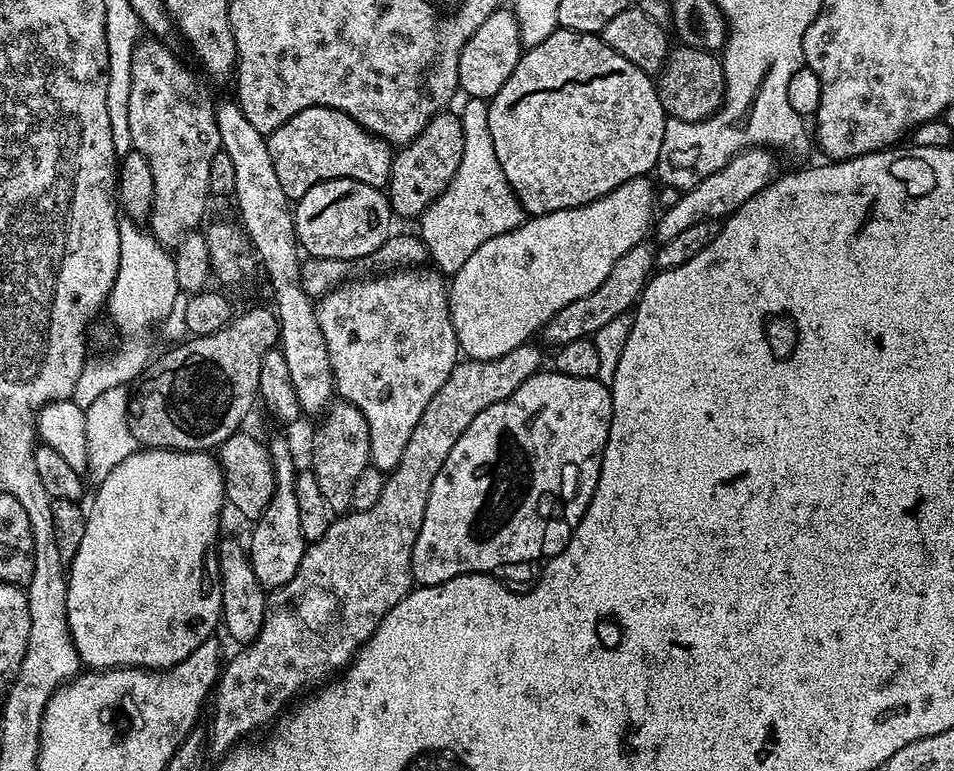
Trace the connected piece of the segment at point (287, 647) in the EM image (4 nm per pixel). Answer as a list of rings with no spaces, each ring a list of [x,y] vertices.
[[[529,342],[518,346],[510,350],[510,354],[502,354],[502,358],[465,359],[457,363],[442,390],[438,390],[438,394],[430,398],[426,410],[422,410],[422,418],[418,418],[418,426],[414,426],[414,434],[410,434],[410,442],[406,450],[402,450],[398,466],[387,473],[378,502],[374,502],[370,510],[352,510],[347,514],[337,515],[329,523],[328,529],[305,547],[298,574],[294,574],[294,578],[290,578],[290,582],[286,582],[281,588],[267,593],[268,605],[265,608],[263,605],[262,623],[255,640],[241,647],[240,653],[229,664],[227,661],[223,665],[210,700],[212,729],[206,732],[206,740],[210,748],[212,744],[216,754],[227,752],[229,748],[251,737],[248,735],[259,728],[267,729],[301,693],[323,685],[329,678],[347,668],[360,647],[372,637],[384,615],[407,592],[412,591],[412,551],[418,538],[418,530],[422,530],[430,486],[434,486],[434,478],[438,470],[442,470],[442,462],[446,462],[450,450],[454,450],[454,442],[466,431],[470,422],[474,422],[474,418],[478,418],[478,414],[482,414],[482,410],[490,405],[510,398],[510,394],[514,394],[514,390],[518,390],[518,386],[522,386],[526,378],[541,371],[540,352],[534,345],[535,343]]]

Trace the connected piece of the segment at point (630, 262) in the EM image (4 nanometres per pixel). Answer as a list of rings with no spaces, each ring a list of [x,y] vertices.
[[[641,242],[633,246],[625,256],[618,258],[618,262],[614,262],[614,270],[606,274],[606,282],[602,282],[602,286],[594,290],[594,294],[586,294],[586,298],[577,298],[570,302],[570,306],[562,306],[558,314],[545,322],[542,329],[545,342],[552,344],[551,346],[559,346],[566,342],[595,337],[596,332],[606,326],[606,322],[625,315],[635,305],[653,275],[655,263],[653,245]]]

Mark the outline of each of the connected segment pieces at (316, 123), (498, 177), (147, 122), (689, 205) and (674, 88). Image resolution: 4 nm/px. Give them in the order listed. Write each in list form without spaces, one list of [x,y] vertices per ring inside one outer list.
[[[310,106],[294,114],[270,133],[268,149],[270,158],[274,158],[278,182],[282,182],[282,190],[292,202],[300,200],[310,186],[338,178],[366,182],[366,186],[384,190],[392,173],[394,152],[388,141],[368,132],[350,114],[337,108]]]
[[[468,98],[463,102],[464,109],[458,112],[464,139],[462,162],[458,162],[458,170],[444,193],[418,218],[418,235],[428,248],[431,263],[444,274],[456,273],[482,242],[514,231],[526,219],[516,193],[506,182],[498,154],[494,154],[488,121],[489,101]]]
[[[156,38],[146,40],[137,43],[132,55],[128,133],[133,149],[141,152],[146,162],[150,162],[150,174],[154,178],[154,202],[152,213],[147,219],[147,223],[152,224],[150,235],[160,244],[176,246],[185,235],[201,227],[200,219],[208,208],[208,200],[210,201],[210,161],[222,149],[214,100],[208,97],[207,90],[196,81],[195,74],[164,45],[167,43]]]
[[[746,148],[737,156],[732,156],[730,162],[722,166],[722,170],[714,170],[714,174],[702,178],[702,182],[698,182],[693,188],[681,191],[678,202],[663,209],[655,221],[654,236],[656,232],[657,241],[674,238],[681,230],[686,230],[686,226],[694,226],[694,222],[699,220],[720,220],[731,216],[747,200],[754,198],[754,194],[761,192],[776,179],[776,156],[775,151],[766,148]]]
[[[677,45],[668,54],[667,62],[656,80],[656,92],[665,115],[684,123],[705,120],[723,107],[725,72],[723,61],[703,48]]]

